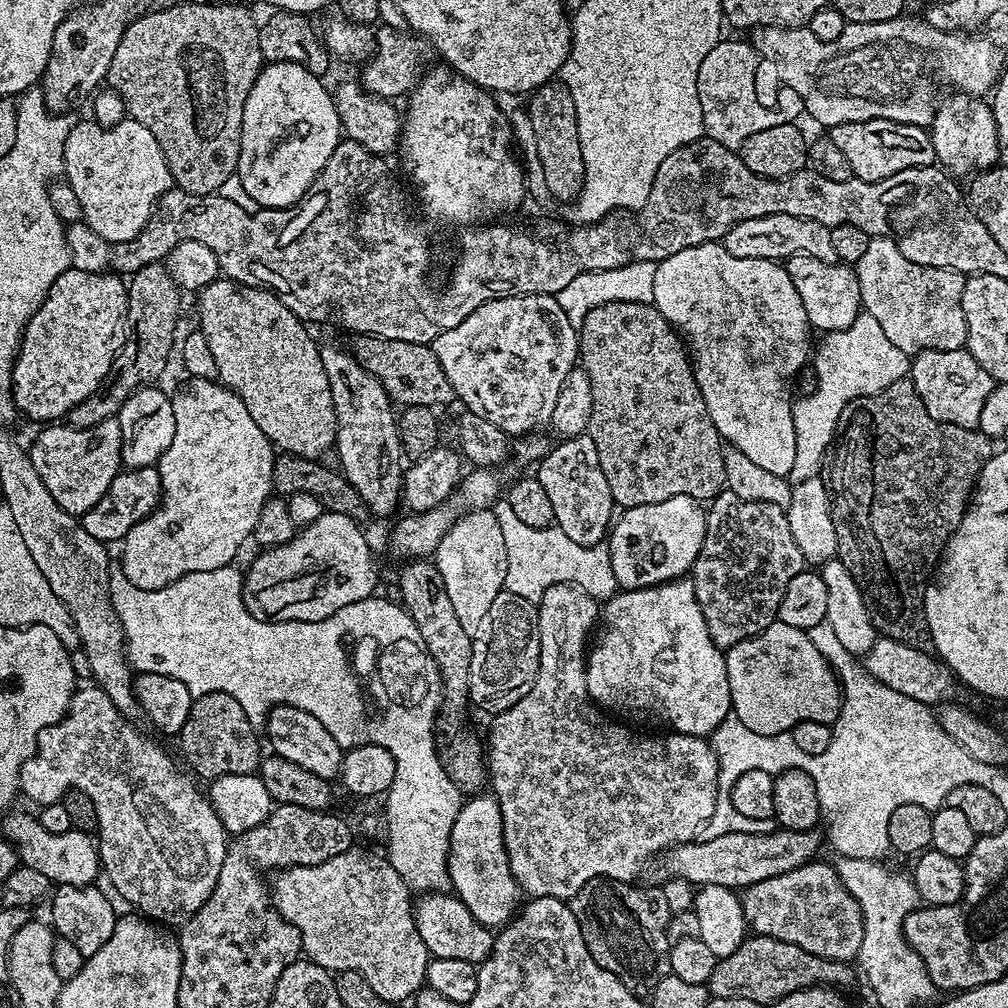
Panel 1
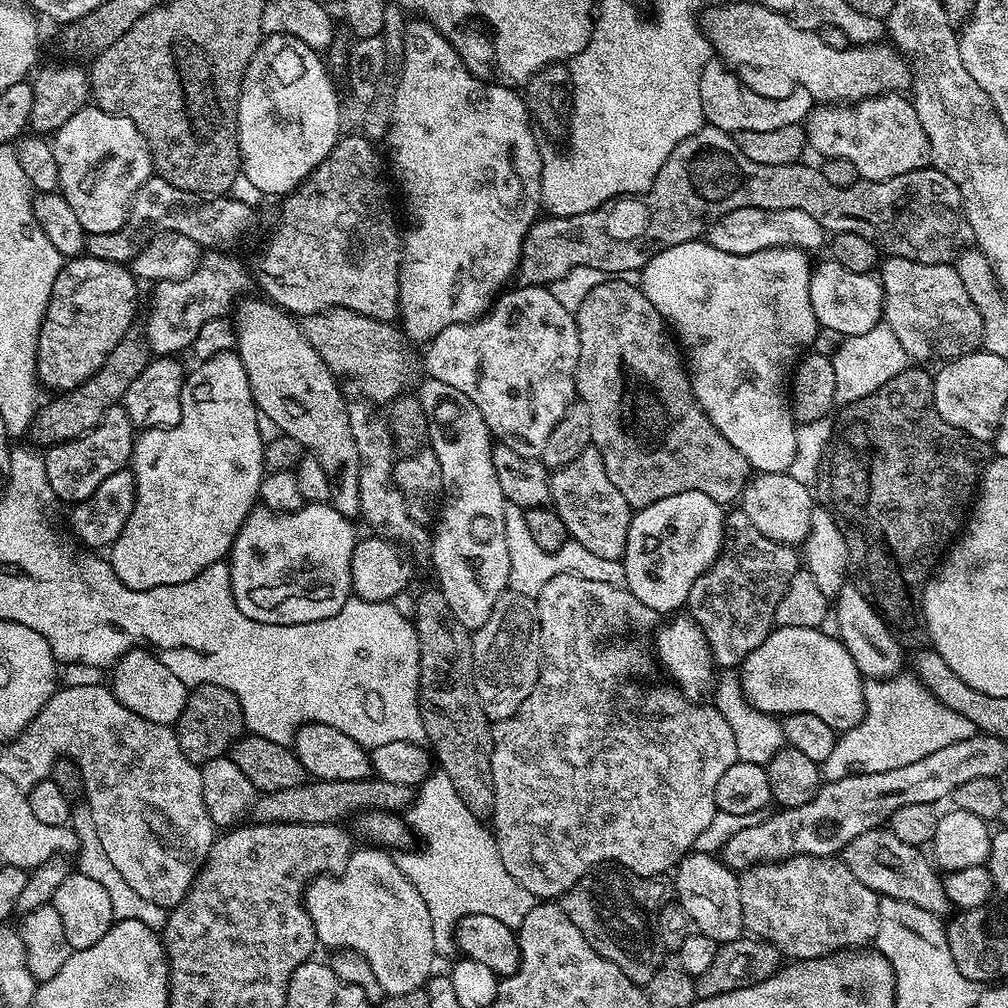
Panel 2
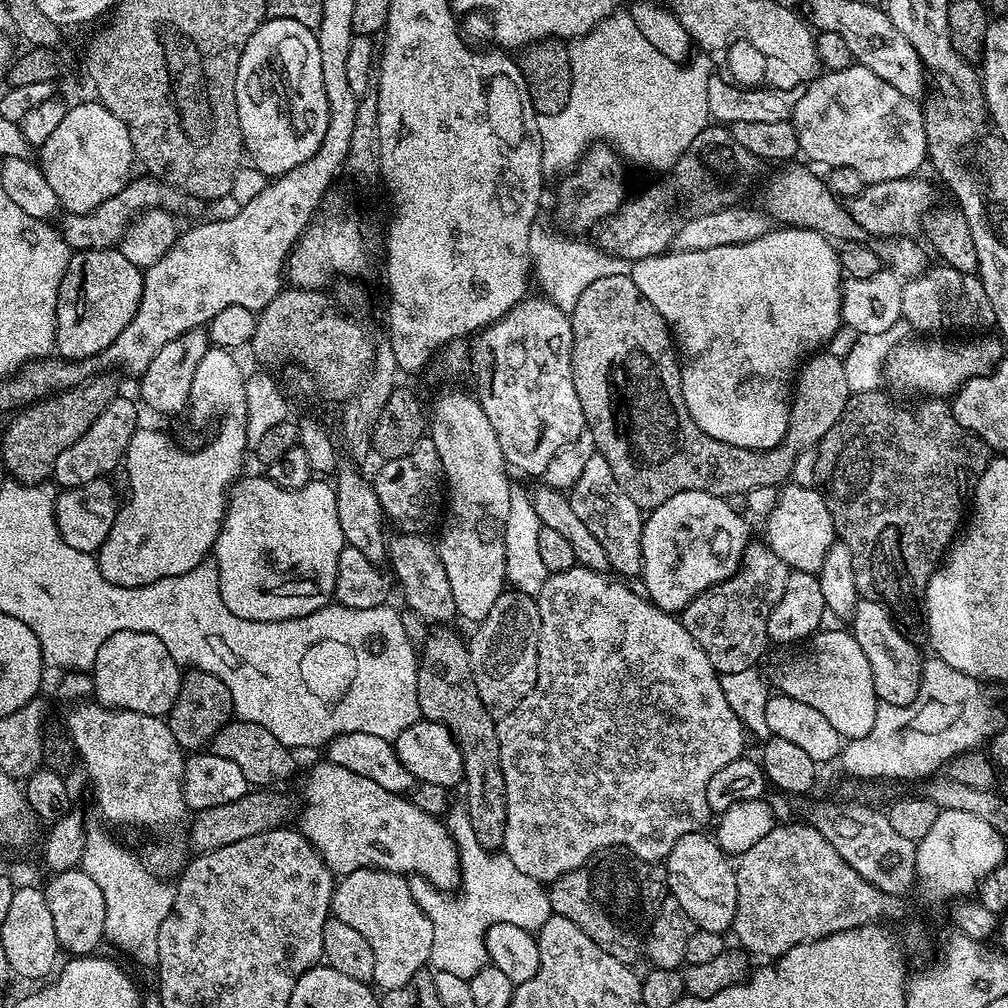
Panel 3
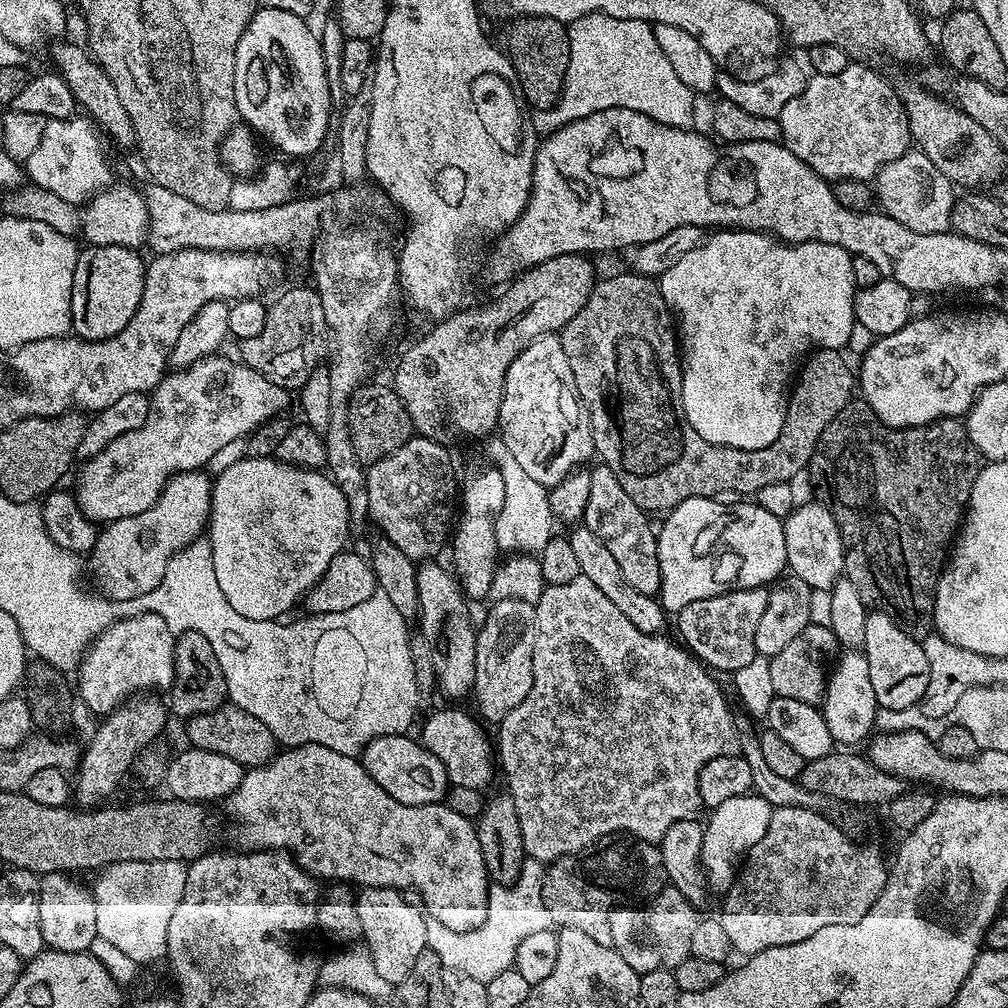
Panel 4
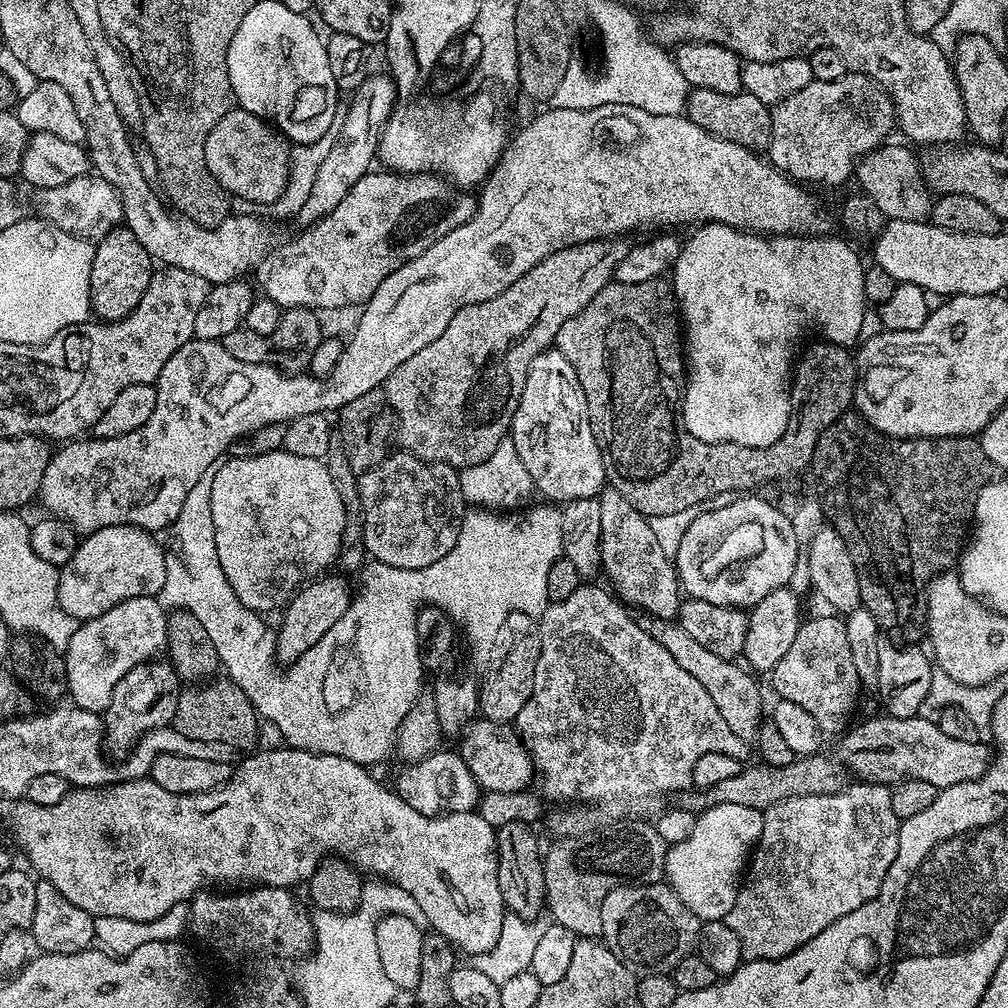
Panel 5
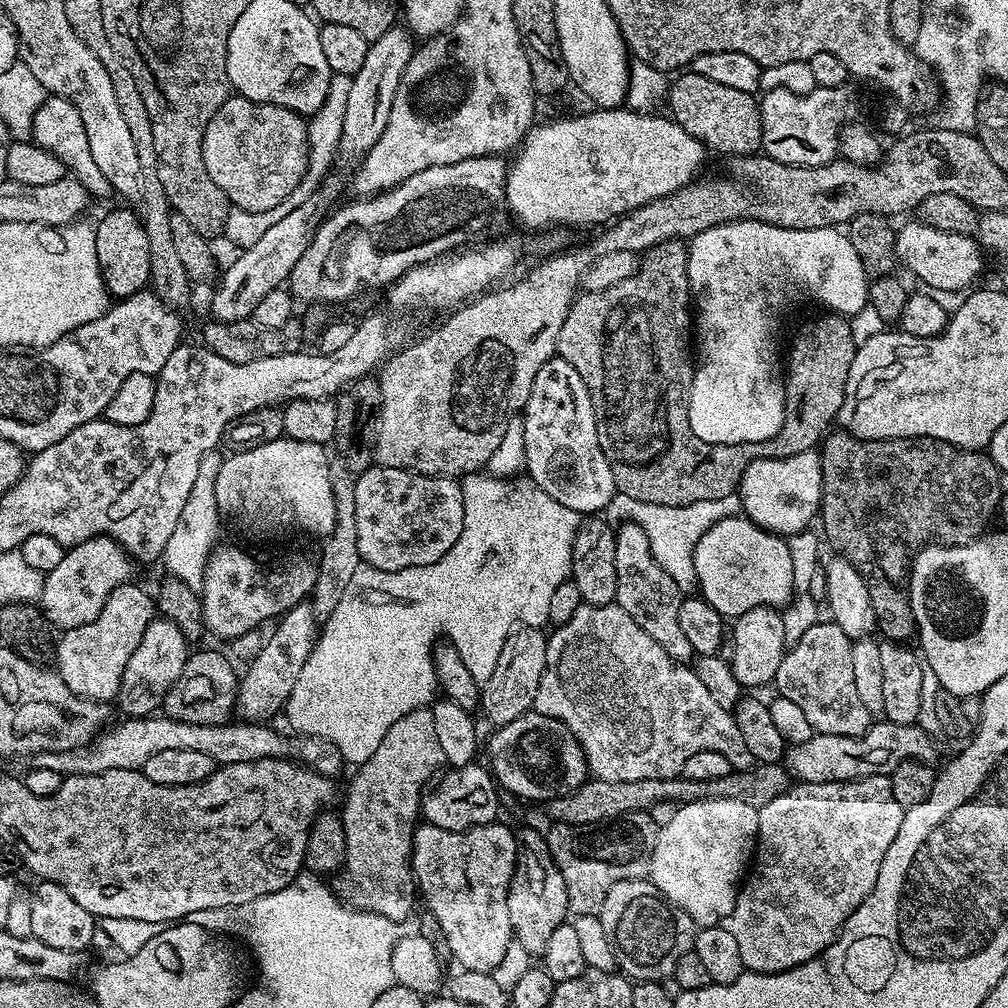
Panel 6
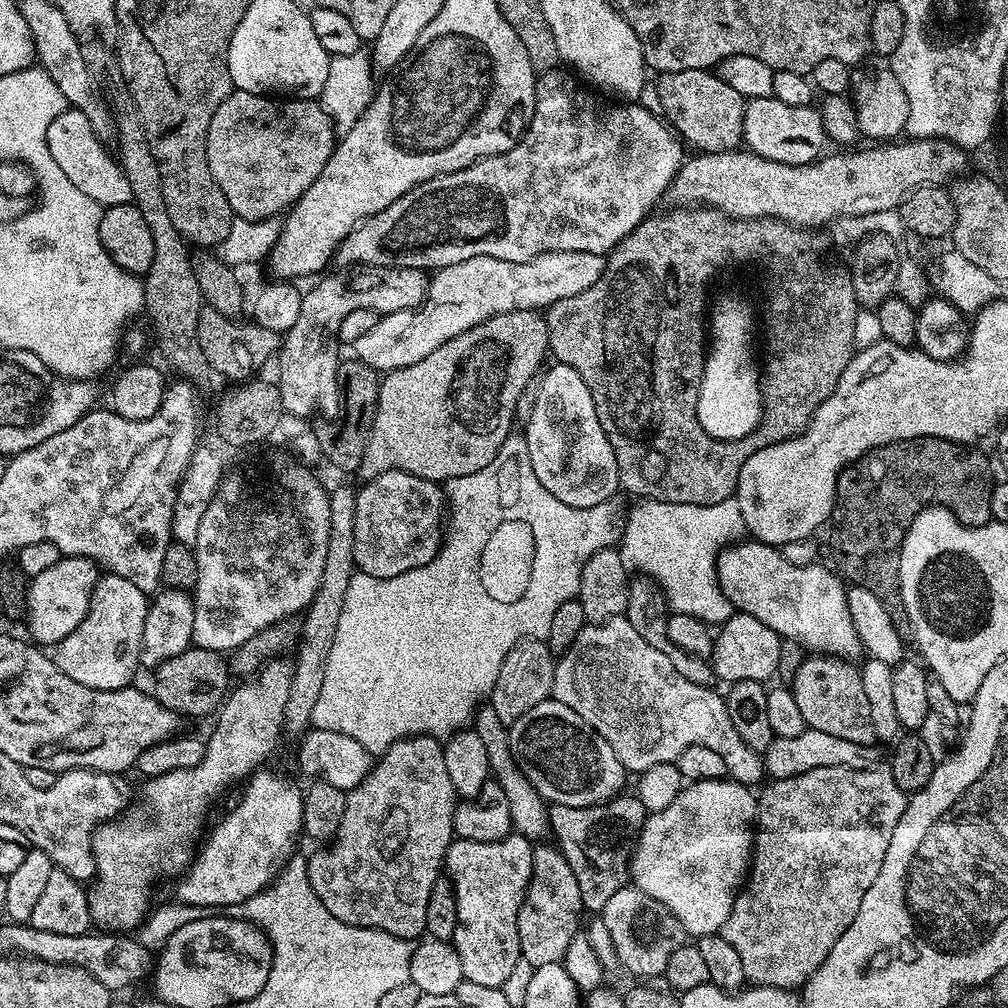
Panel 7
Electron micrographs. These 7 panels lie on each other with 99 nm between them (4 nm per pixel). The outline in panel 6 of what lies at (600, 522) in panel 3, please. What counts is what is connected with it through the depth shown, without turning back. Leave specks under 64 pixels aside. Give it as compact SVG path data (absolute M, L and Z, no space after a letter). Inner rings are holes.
M621 523L616 530L615 570L617 571L618 590L615 603L630 614L630 618L642 627L658 645L666 650L666 654L680 663L689 663L695 652L686 634L678 626L678 612L684 599L683 591L656 562L648 536L638 524Z

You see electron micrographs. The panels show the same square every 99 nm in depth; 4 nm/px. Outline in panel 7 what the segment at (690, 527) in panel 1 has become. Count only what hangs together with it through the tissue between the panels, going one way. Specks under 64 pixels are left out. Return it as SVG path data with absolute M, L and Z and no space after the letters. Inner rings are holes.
M748 538L745 544L734 544L724 548L716 560L717 582L733 609L758 618L758 622L770 626L770 630L777 632L785 641L798 643L804 650L843 658L861 655L858 630L854 630L854 622L850 622L848 594L845 585L840 585L841 577L835 571L827 572L816 562L806 566L792 565L779 547L764 544L755 538Z

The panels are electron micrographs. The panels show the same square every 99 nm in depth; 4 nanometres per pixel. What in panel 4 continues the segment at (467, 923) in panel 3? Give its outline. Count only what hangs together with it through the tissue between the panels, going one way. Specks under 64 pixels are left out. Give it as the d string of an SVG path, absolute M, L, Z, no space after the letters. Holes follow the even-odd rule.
M525 859L511 885L493 883L488 889L488 917L480 928L459 932L450 930L450 926L442 926L442 922L429 919L427 948L438 954L444 968L462 970L462 974L470 974L470 978L485 982L502 974L502 970L513 967L522 938L530 938L530 934L538 934L538 930L553 927L550 914L542 902L544 870L545 865L541 861Z

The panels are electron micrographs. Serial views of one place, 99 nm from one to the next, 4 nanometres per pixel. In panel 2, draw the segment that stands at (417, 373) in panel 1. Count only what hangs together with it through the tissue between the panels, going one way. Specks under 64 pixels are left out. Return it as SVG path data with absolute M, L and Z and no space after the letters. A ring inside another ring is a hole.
M327 308L324 312L315 312L303 317L302 327L306 342L318 350L318 358L326 362L326 366L332 371L333 376L343 378L349 376L352 380L357 380L364 387L363 395L371 403L377 406L387 406L398 397L405 395L408 388L417 383L416 368L418 372L418 356L411 352L409 341L403 331L395 323L387 320L375 320L366 314L358 314L349 308Z

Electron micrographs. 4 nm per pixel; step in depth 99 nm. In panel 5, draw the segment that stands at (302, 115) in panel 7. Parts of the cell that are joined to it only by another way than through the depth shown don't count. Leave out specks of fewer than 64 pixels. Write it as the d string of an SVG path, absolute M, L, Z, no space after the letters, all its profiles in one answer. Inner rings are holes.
M234 106L229 112L222 114L222 118L218 118L218 122L206 138L206 166L210 174L214 174L218 183L226 189L229 197L235 199L237 196L238 199L249 200L252 204L270 206L284 193L284 187L288 184L291 163L292 153L289 141L281 136L269 121L239 106Z

